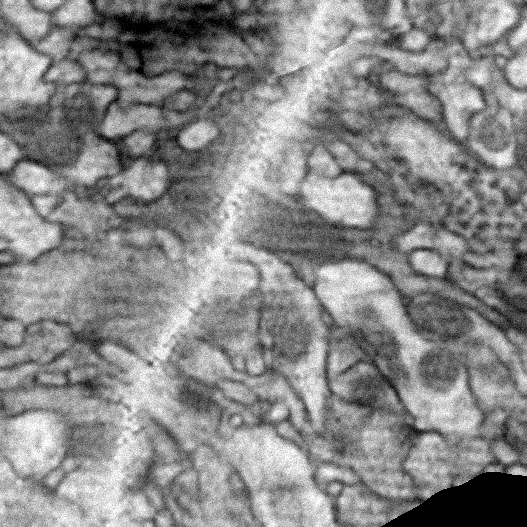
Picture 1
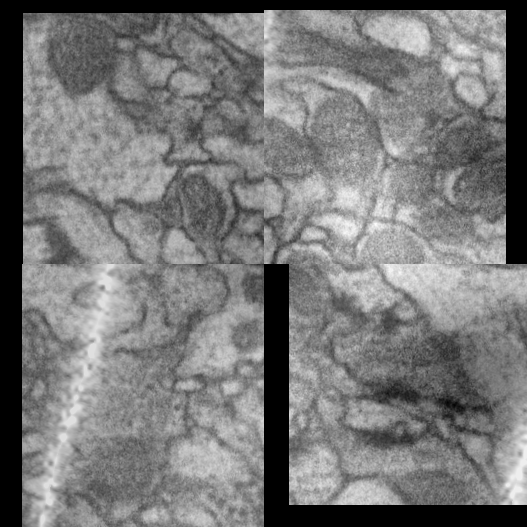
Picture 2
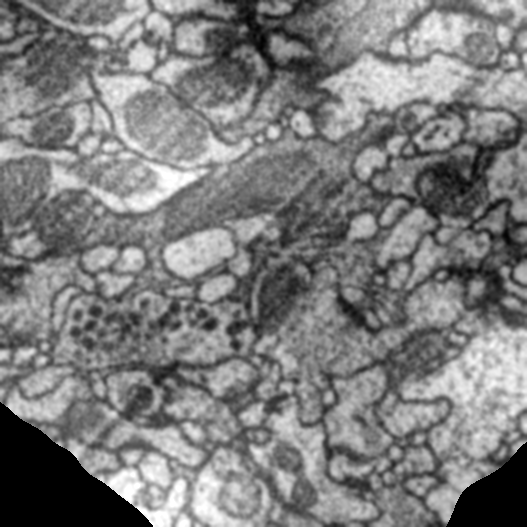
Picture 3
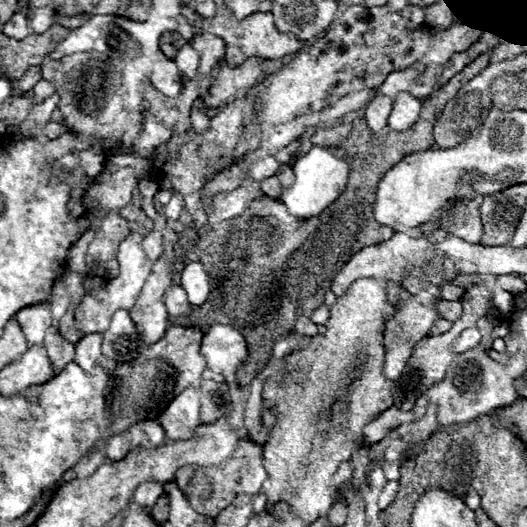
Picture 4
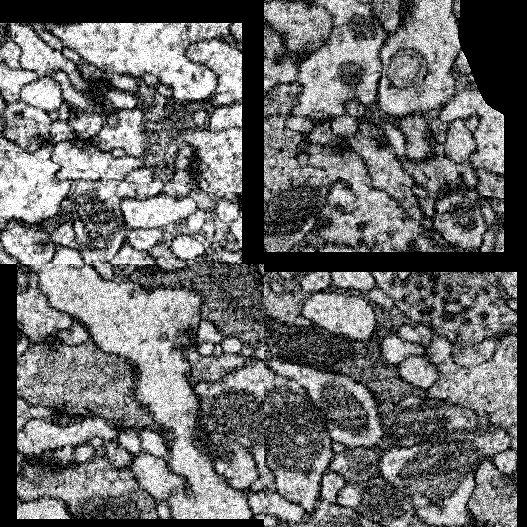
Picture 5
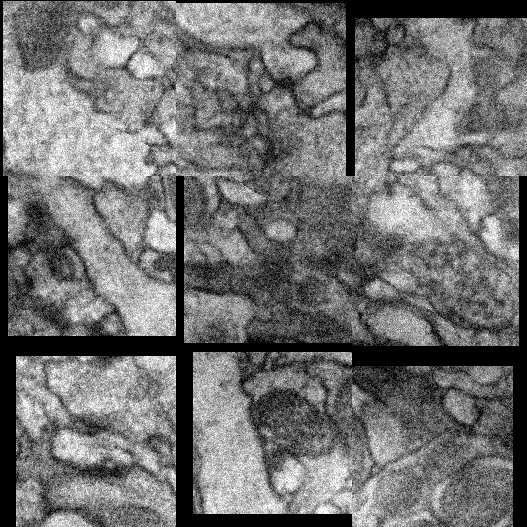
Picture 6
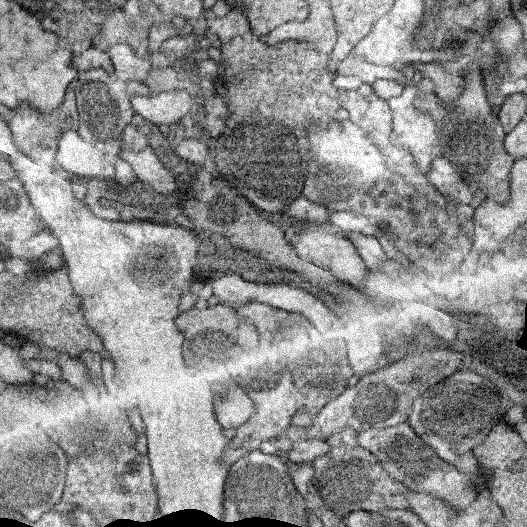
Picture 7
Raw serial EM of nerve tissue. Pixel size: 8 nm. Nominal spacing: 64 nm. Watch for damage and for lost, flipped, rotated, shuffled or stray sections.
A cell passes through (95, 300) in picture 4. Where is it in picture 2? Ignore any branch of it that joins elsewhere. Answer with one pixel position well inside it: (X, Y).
(255, 158)

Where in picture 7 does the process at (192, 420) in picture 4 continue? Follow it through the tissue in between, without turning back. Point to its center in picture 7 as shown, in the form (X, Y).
(87, 159)

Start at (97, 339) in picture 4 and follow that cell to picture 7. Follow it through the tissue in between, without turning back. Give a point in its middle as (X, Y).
(94, 59)

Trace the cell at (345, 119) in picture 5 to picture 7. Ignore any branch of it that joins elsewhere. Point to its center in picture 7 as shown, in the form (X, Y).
(386, 89)

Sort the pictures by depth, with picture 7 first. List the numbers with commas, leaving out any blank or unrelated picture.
7, 6, 2, 5, 3, 1, 4

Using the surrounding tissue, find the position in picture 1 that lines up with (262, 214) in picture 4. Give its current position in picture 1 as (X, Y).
(288, 155)

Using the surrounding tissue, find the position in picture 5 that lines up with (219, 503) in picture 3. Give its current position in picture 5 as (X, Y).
(428, 76)

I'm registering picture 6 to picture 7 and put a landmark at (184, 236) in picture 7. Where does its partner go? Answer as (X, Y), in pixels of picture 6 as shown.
(239, 304)

